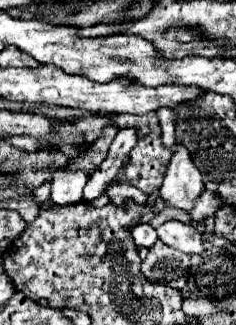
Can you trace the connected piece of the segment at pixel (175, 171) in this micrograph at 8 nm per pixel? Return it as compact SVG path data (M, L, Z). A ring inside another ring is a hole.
M177 145L165 181L159 189L161 199L171 207L191 211L193 203L203 191L205 189L203 189L201 173L197 173L197 167L193 165L193 161L189 161L189 153L185 153L181 145Z

